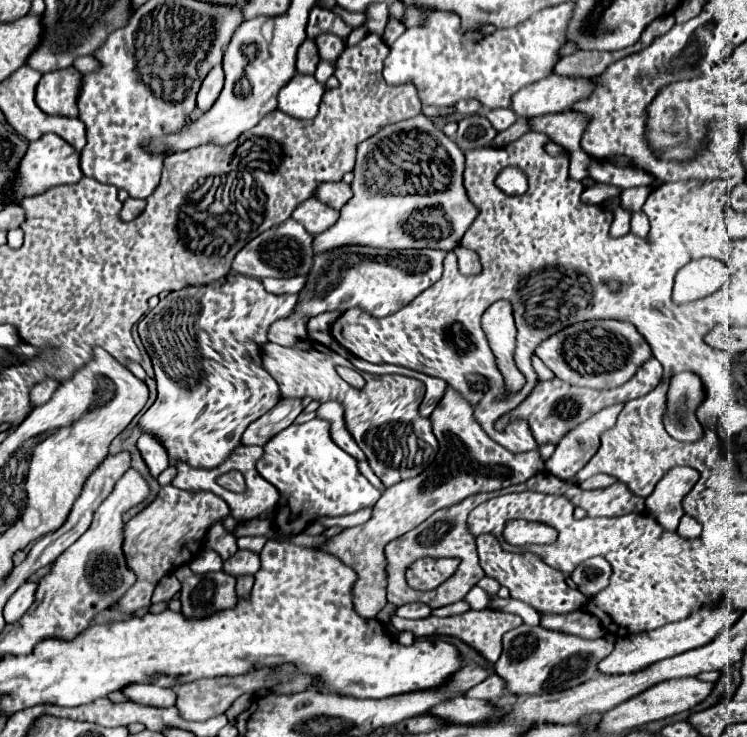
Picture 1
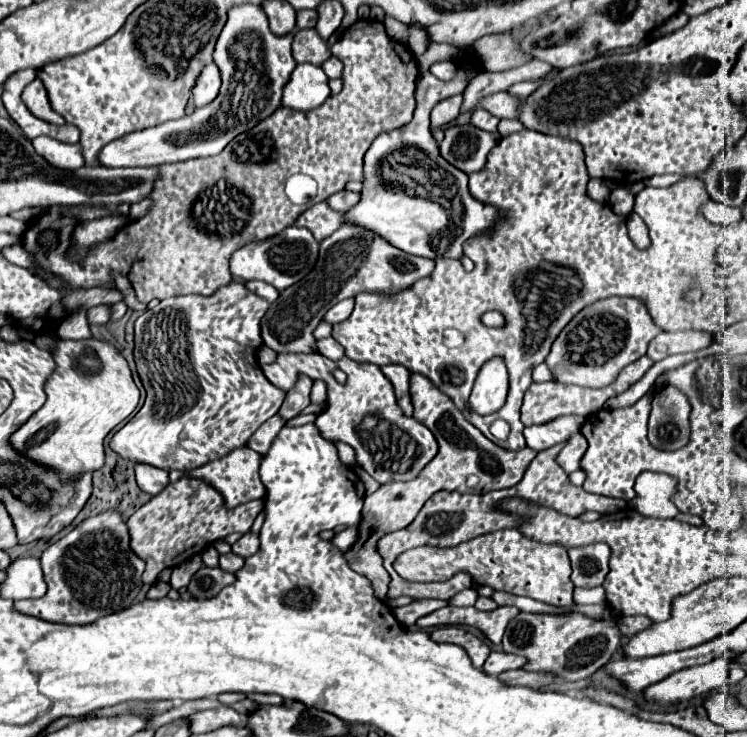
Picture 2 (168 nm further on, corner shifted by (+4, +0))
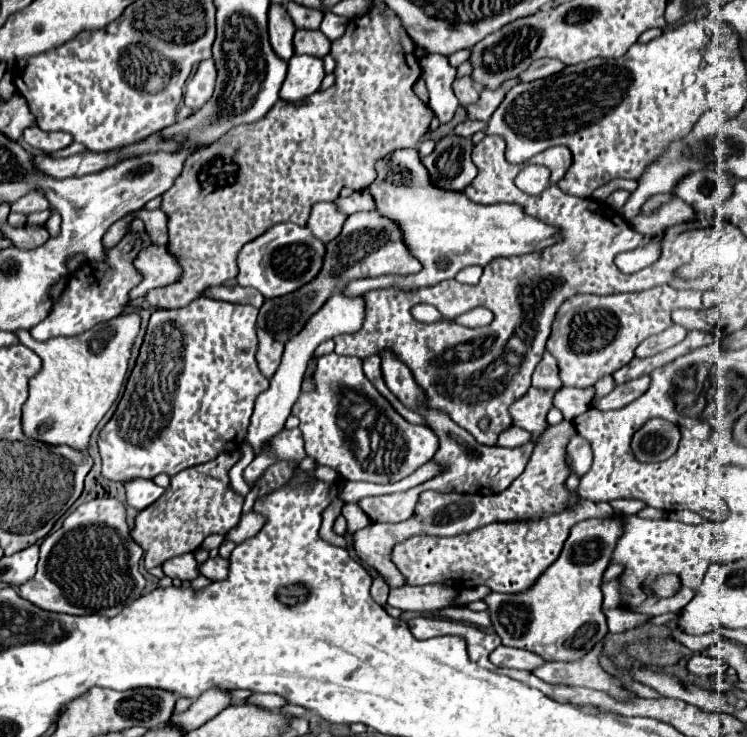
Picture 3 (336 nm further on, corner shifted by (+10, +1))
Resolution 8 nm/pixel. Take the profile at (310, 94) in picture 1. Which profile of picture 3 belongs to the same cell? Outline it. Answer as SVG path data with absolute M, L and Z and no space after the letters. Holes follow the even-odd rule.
M292 56L288 60L288 76L282 84L280 98L284 102L302 102L320 90L322 78L322 60L314 56Z

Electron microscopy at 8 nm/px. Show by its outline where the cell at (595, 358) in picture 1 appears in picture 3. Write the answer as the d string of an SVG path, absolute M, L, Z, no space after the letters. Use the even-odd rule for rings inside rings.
M668 284L656 286L644 292L630 294L578 294L562 304L552 324L552 334L548 338L546 350L558 362L560 380L564 386L590 388L580 384L596 384L600 378L610 376L634 358L636 346L662 330L666 330L672 320L670 312L674 308L710 308L714 306L714 292L694 292L694 290L674 290Z

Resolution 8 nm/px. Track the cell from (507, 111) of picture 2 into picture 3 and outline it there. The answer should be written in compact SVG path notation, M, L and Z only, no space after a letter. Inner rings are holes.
M468 76L454 80L454 94L456 94L456 98L460 100L462 106L474 104L476 98L480 98L480 90L476 90L476 88L472 86L472 80L470 80Z

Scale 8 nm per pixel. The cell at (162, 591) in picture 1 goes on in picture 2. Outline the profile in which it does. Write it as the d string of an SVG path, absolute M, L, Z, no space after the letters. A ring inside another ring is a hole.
M194 555L194 557L190 557L188 561L184 561L184 563L180 563L180 565L176 565L174 569L172 569L172 577L170 577L170 585L174 587L174 589L180 589L180 587L186 587L188 583L190 583L190 579L192 579L192 575L198 571L202 567L202 563L200 563L200 555Z

